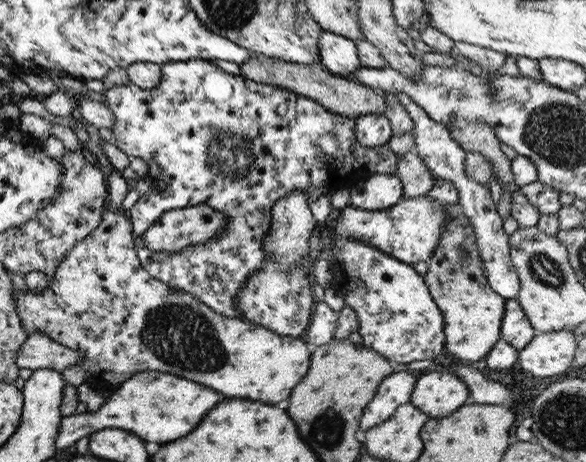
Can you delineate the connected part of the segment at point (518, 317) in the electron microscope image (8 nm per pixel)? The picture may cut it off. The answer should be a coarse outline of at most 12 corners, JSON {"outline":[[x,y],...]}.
{"outline":[[506,299],[500,326],[521,350],[535,335],[517,299]]}

